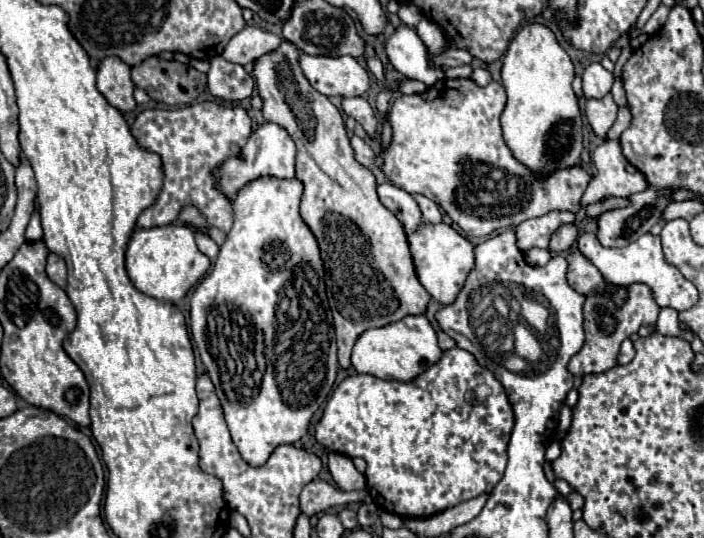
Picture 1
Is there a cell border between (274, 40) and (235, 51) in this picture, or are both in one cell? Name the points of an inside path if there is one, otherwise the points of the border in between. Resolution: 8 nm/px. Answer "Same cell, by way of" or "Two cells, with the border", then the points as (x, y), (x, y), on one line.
Same cell, by way of (236, 47)

